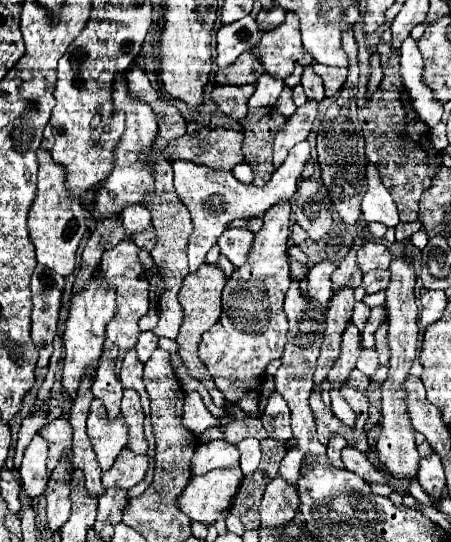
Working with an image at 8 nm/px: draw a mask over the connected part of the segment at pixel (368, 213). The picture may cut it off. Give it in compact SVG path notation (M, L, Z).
M368 162L366 166L368 176L368 192L362 200L362 216L366 222L382 222L384 226L396 226L400 222L400 212L396 202L392 200L388 188L382 184L378 168Z

